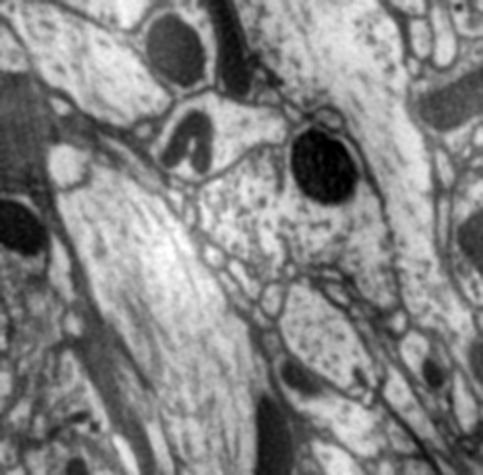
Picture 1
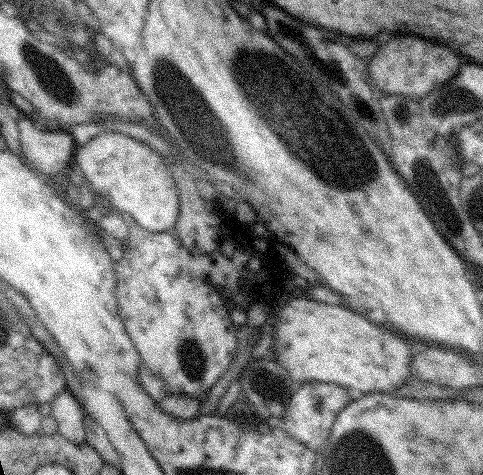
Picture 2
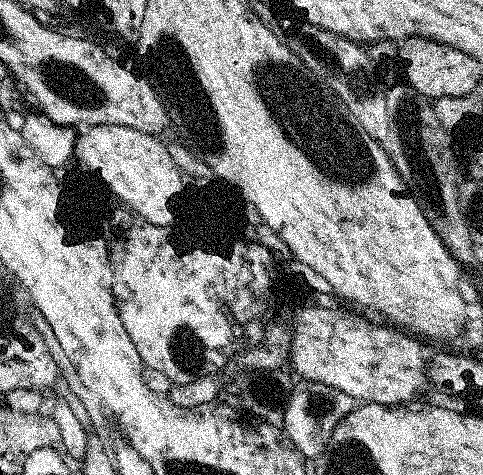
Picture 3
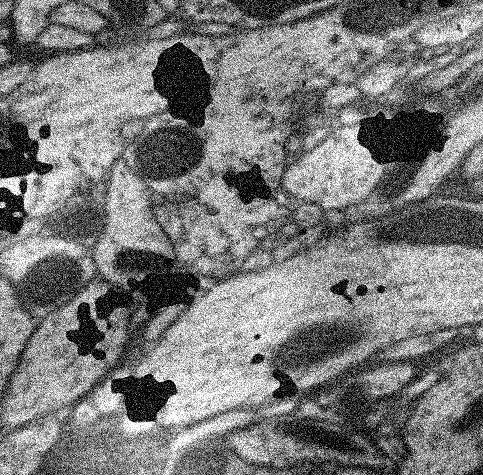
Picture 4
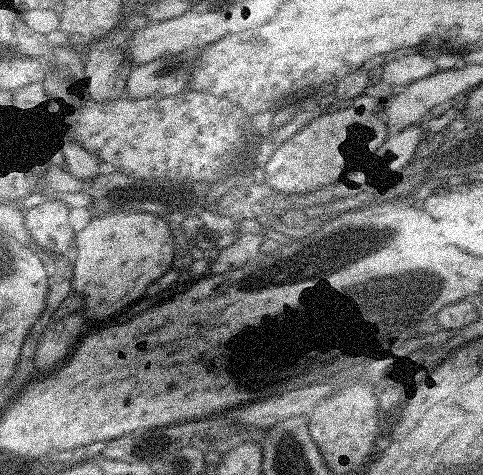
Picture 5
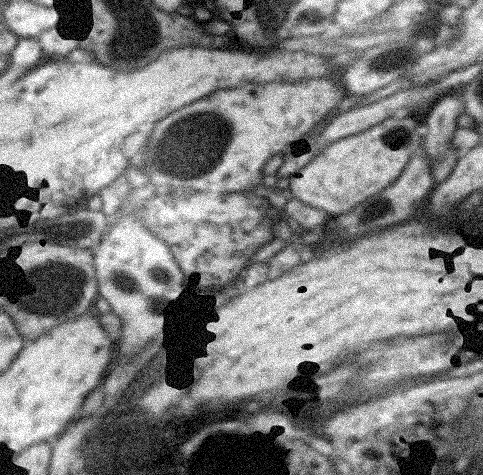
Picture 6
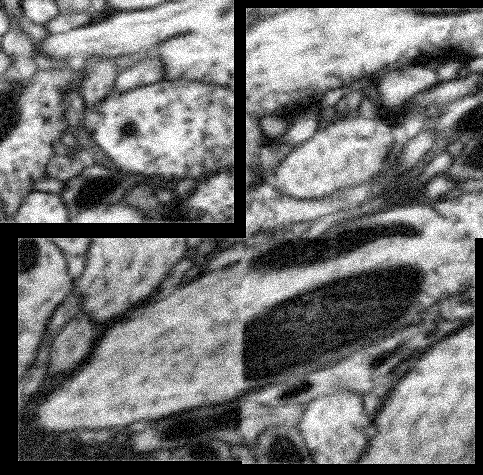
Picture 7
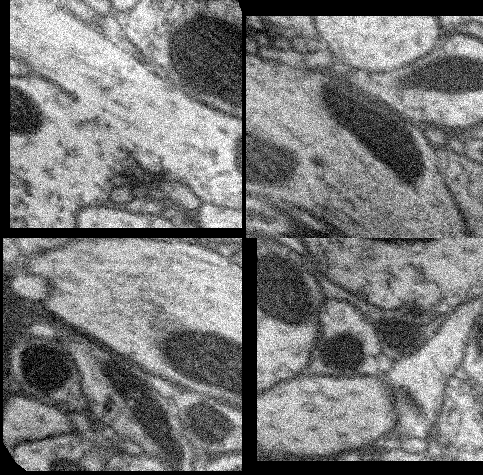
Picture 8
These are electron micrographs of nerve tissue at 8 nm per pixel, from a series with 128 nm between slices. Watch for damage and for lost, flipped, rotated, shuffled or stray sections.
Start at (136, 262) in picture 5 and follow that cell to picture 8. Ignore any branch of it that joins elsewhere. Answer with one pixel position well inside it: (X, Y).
(316, 416)

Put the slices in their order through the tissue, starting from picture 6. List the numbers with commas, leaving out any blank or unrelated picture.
6, 1, 4, 8, 3, 2, 7, 5

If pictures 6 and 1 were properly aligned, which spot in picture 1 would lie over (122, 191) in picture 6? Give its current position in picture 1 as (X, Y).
(276, 114)

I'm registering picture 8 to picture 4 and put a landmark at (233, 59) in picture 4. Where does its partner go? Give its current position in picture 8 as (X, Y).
(130, 96)

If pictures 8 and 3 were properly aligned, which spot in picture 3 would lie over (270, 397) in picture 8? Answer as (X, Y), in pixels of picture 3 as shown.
(417, 398)

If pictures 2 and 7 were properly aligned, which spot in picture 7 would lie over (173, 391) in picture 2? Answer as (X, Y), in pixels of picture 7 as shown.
(114, 104)

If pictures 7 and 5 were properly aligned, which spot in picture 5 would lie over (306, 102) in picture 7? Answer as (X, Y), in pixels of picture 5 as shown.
(302, 94)

